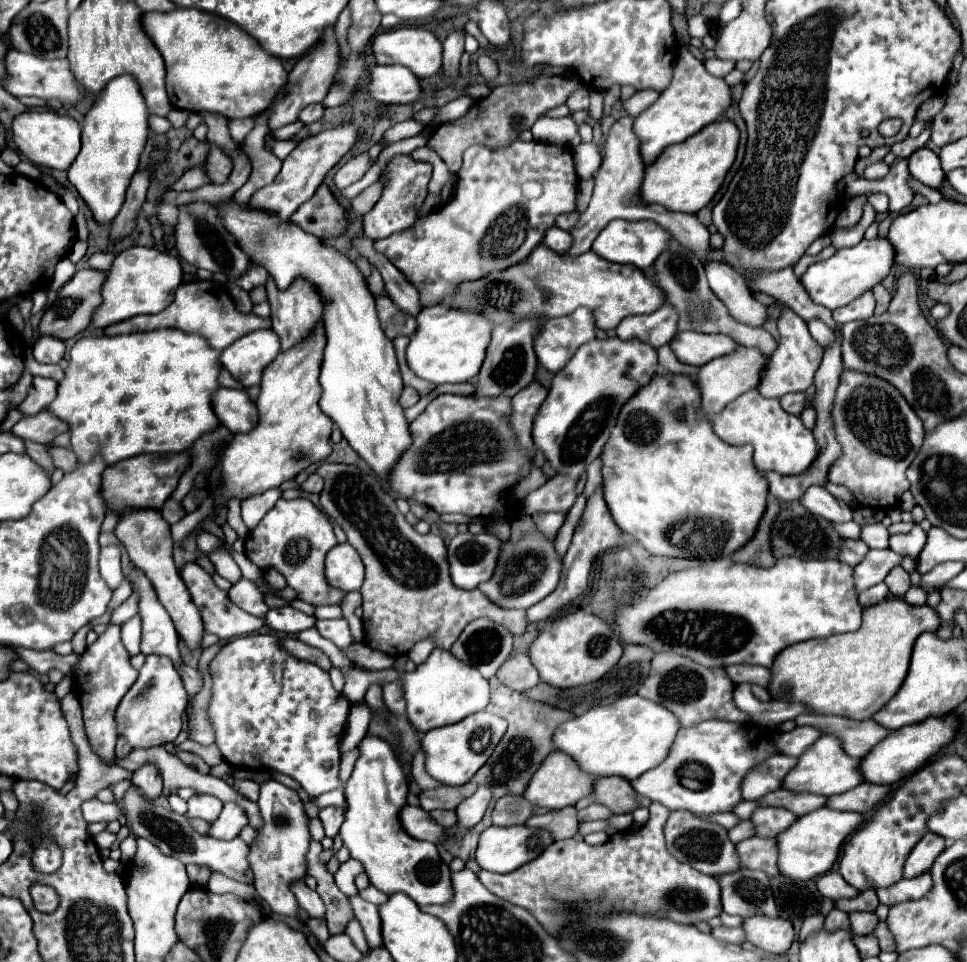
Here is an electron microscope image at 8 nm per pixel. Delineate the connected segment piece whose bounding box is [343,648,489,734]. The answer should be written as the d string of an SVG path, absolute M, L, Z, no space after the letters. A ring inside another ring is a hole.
M435 648L431 656L419 664L413 672L397 672L395 668L391 670L359 670L351 666L349 674L345 676L345 690L343 694L351 700L357 702L365 696L365 690L369 684L379 684L380 686L399 680L403 688L403 698L407 702L407 718L419 732L429 732L433 728L441 728L453 722L459 722L467 718L469 714L475 714L483 710L489 704L489 682L477 672L477 668L471 668L469 664L457 660L449 650L439 650Z

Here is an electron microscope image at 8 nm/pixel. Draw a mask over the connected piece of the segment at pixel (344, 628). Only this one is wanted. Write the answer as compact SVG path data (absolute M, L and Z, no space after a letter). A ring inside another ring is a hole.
M345 618L339 620L317 620L315 622L319 634L327 640L331 640L337 648L347 650L349 646L353 646L353 636L349 632L349 624Z

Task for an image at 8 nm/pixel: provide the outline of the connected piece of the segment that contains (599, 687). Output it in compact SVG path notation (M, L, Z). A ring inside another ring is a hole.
M629 644L625 646L623 650L623 656L621 660L615 664L615 668L605 674L601 680L593 682L593 684L587 684L587 686L579 686L579 688L567 688L567 690L561 690L561 688L551 688L549 684L543 684L539 682L535 688L529 688L529 690L523 690L521 694L529 700L537 700L537 702L543 702L543 704L549 704L553 708L561 708L561 710L567 710L567 712L573 712L575 716L581 716L583 712L587 712L589 708L595 708L599 704L609 704L621 696L627 696L627 694L637 694L637 690L641 688L641 684L645 682L647 674L649 674L649 662L655 654L645 648L645 646L635 646L635 644Z

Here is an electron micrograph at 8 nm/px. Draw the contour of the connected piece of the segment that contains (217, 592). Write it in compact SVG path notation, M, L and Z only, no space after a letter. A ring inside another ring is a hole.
M187 562L187 564L181 568L179 574L181 574L181 580L185 582L185 586L187 586L189 594L191 594L193 604L195 604L195 606L199 608L199 612L201 612L205 632L215 634L215 636L219 636L221 640L229 640L229 638L233 638L233 636L253 634L253 632L257 632L257 630L265 624L263 618L257 618L257 616L253 616L253 614L247 614L247 612L241 610L239 606L235 606L235 604L229 600L227 592L221 590L221 588L217 588L217 586L213 584L213 580L211 580L211 574L207 574L199 564Z

